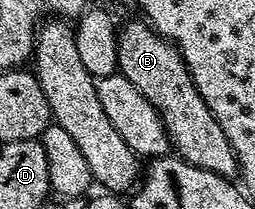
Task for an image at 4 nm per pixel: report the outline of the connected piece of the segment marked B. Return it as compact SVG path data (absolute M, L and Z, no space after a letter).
M140 19L122 24L119 32L119 71L158 108L178 158L218 175L234 176L237 160L233 145L203 100L178 46L164 39L150 22Z

